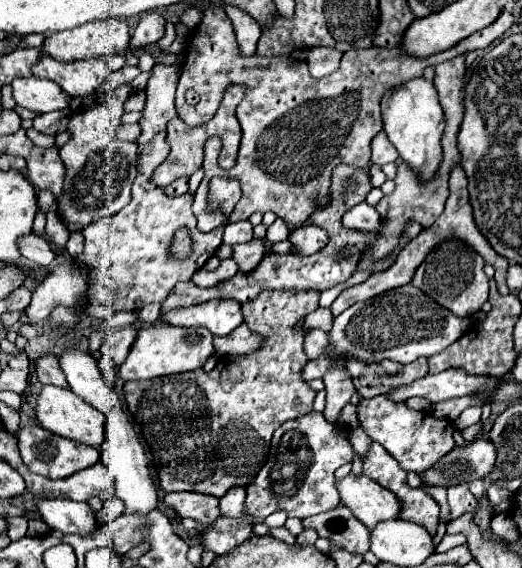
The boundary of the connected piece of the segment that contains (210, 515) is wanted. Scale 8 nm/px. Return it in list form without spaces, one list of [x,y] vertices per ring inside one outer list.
[[[167,493],[163,503],[175,509],[181,517],[191,517],[201,523],[213,523],[219,517],[219,499],[199,493]]]

